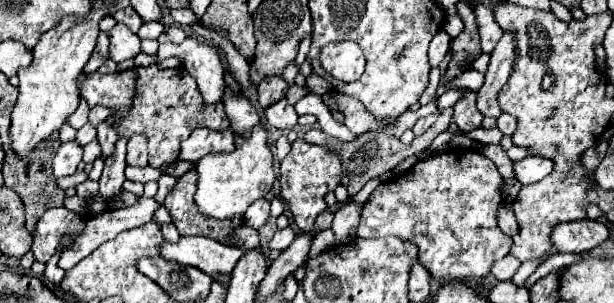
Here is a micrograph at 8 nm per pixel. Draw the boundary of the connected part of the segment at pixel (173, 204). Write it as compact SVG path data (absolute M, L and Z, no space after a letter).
M189 170L181 178L177 178L177 184L167 194L163 206L169 210L173 224L177 226L181 236L207 236L207 238L219 240L223 244L231 244L229 234L233 228L243 224L243 220L241 218L213 220L213 218L203 216L193 202L197 178L199 178L199 174L195 170Z

